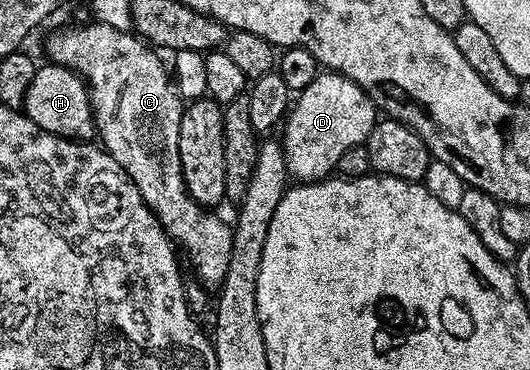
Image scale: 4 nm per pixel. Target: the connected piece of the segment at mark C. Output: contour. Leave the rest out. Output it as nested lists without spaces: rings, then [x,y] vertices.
[[[94,20],[88,21],[88,26],[67,26],[64,30],[55,30],[47,38],[47,54],[52,63],[57,66],[64,66],[70,70],[74,70],[84,82],[87,83],[87,94],[91,98],[91,111],[95,113],[95,128],[97,131],[98,141],[104,150],[113,156],[113,160],[117,160],[117,164],[121,164],[121,168],[125,168],[125,172],[133,180],[133,184],[137,188],[137,192],[141,192],[141,196],[145,200],[145,204],[155,213],[156,220],[163,225],[163,230],[171,239],[172,243],[180,251],[187,253],[187,258],[191,261],[191,266],[195,269],[195,274],[200,283],[207,288],[218,288],[225,280],[225,274],[229,272],[229,258],[231,249],[233,248],[233,236],[231,235],[232,227],[227,226],[221,219],[215,215],[210,209],[204,208],[198,202],[193,200],[193,196],[189,196],[187,185],[183,182],[183,173],[181,172],[181,160],[179,159],[179,125],[181,124],[181,116],[183,115],[184,99],[180,98],[178,90],[175,88],[172,75],[163,67],[163,62],[158,58],[160,55],[142,38],[134,33],[118,30],[117,28],[109,28],[105,24]]]

